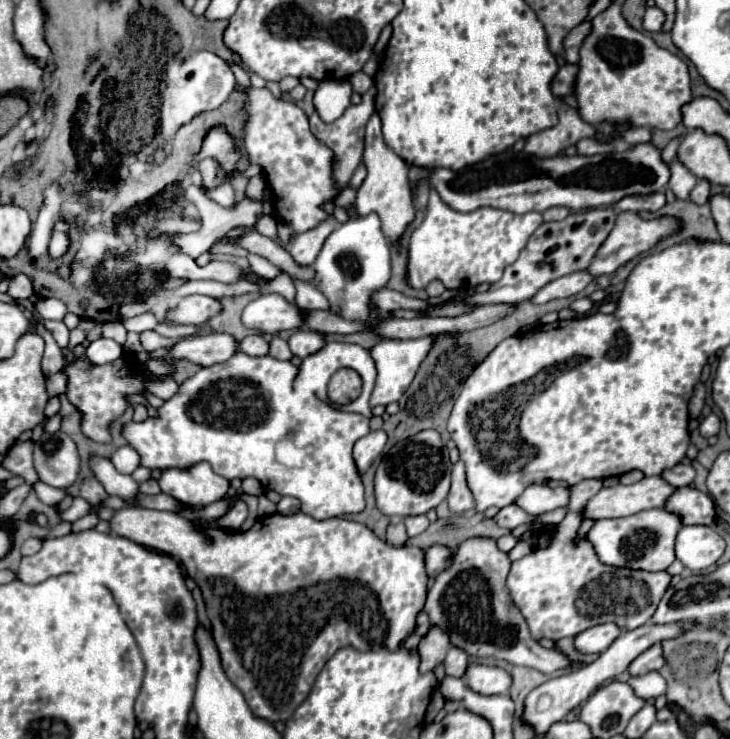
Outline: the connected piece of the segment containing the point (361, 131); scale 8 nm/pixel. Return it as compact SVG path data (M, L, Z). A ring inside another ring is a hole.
M373 85L363 97L361 97L361 103L359 105L349 105L345 109L345 113L335 119L333 123L325 123L321 121L321 117L317 113L313 113L309 119L311 119L311 129L313 129L313 135L317 139L321 139L325 145L329 145L337 157L335 161L335 173L333 173L333 179L339 183L339 187L345 187L353 175L353 171L357 169L357 165L361 163L361 157L363 157L363 137L365 137L365 123L369 121L369 117L375 113L375 97L377 97L377 87Z

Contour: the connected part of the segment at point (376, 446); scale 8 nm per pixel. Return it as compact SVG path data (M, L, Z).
M383 429L371 431L369 435L361 437L361 439L355 443L353 457L355 457L355 463L357 463L359 473L365 473L365 471L369 469L369 465L375 461L375 457L383 451L385 443L387 443L387 433L385 433Z

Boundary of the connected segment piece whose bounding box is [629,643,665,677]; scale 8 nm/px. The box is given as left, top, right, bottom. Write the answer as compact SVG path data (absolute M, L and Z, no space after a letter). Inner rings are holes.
M653 645L649 647L647 651L643 651L631 665L629 665L629 673L633 677L639 677L639 675L645 675L649 671L659 671L661 667L665 665L665 659L663 659L663 651L661 651L661 645Z

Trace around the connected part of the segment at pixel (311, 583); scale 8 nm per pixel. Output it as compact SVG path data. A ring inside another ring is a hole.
M131 505L131 507L115 511L115 515L109 519L109 533L117 535L117 537L131 539L131 541L137 541L145 547L169 553L169 555L173 555L175 559L179 559L183 563L183 567L187 569L187 575L203 591L207 615L209 615L211 625L213 625L213 637L215 637L217 649L221 653L221 665L223 665L225 675L243 693L249 709L257 717L261 717L265 721L271 721L271 723L273 721L287 721L293 715L293 709L297 709L297 705L301 705L301 701L305 701L305 697L309 695L309 689L313 687L313 681L315 681L317 673L323 669L325 661L329 657L333 657L333 653L337 653L339 649L343 649L347 645L353 645L359 651L369 651L371 645L373 645L373 649L387 647L389 651L397 651L399 647L403 647L403 641L413 633L417 615L423 611L425 601L427 601L429 575L425 571L425 551L419 549L419 547L411 547L411 545L405 545L401 549L393 549L385 541L375 537L375 533L369 531L363 523L355 523L355 521L347 521L347 519L313 521L313 517L305 517L305 513L297 513L297 515L289 515L289 517L275 513L275 515L269 515L269 517L259 517L247 533L225 533L217 527L205 527L205 525L187 521L187 519L183 519L183 517L171 513L171 511L155 511L155 509L145 509L145 507ZM207 537L213 537L213 543L207 543ZM253 673L265 673L265 695L259 691L259 683L257 683L257 677Z

